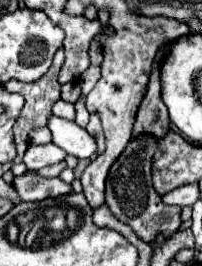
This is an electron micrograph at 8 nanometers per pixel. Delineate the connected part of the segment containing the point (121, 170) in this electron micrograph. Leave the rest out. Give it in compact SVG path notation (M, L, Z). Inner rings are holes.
M132 138L106 178L106 204L110 206L112 214L120 222L130 224L144 242L154 242L158 232L164 232L164 236L168 238L182 224L182 208L164 204L152 186L152 158L158 150L158 142L160 138Z

